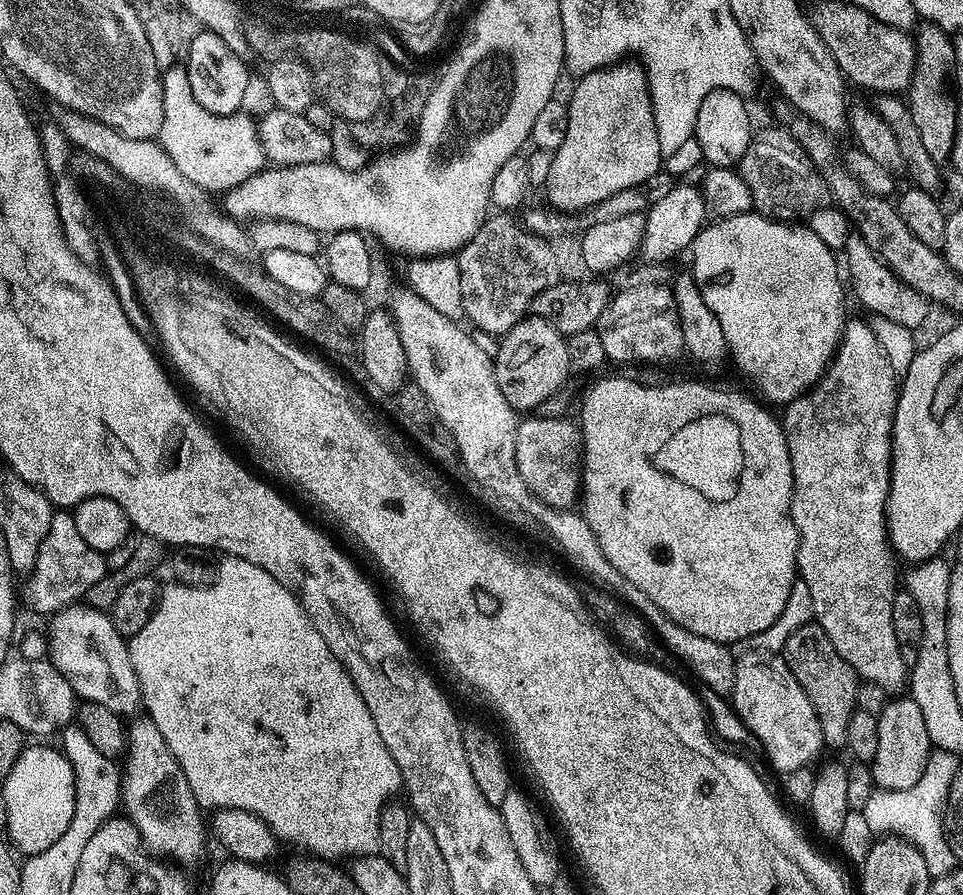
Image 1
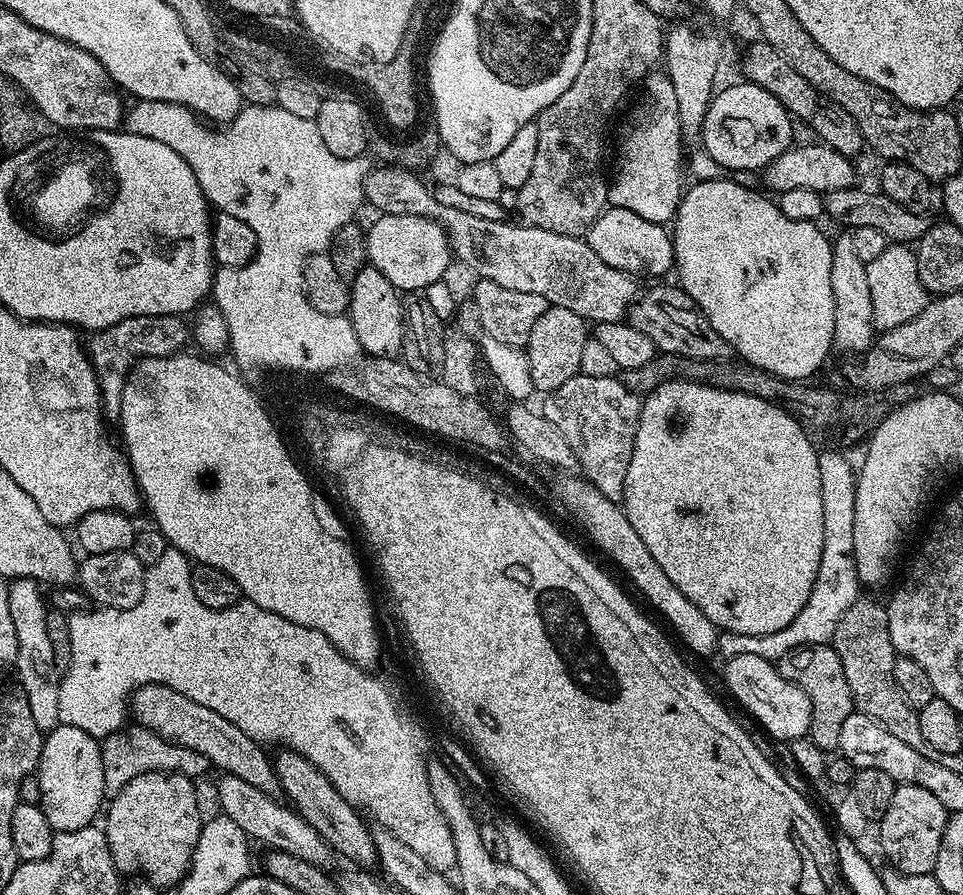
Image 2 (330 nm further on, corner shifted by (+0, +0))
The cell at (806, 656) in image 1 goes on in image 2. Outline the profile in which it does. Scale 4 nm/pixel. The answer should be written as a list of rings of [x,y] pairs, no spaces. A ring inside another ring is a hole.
[[[804,642],[800,647],[783,652],[778,661],[782,675],[798,685],[812,703],[812,721],[808,727],[808,736],[820,748],[836,750],[840,746],[842,722],[850,718],[854,711],[850,685],[846,683],[846,674],[838,654],[828,642]]]

